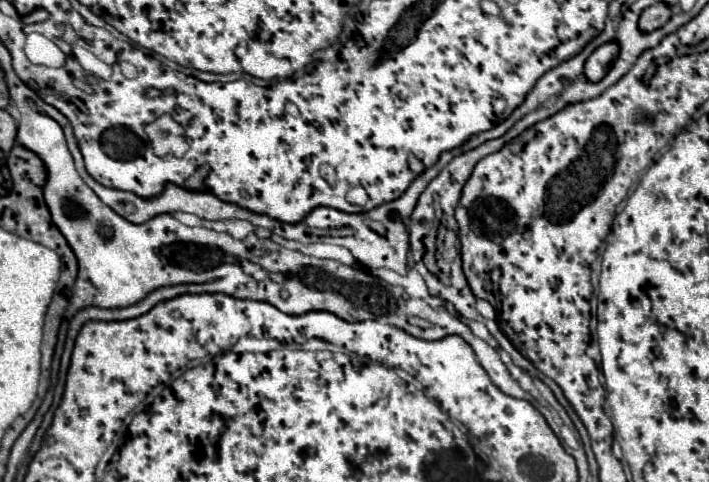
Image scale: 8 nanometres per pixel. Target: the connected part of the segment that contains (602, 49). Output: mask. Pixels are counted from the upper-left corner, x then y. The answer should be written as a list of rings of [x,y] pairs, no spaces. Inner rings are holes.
[[[609,41],[609,43],[599,45],[585,63],[587,79],[589,81],[601,81],[603,75],[607,73],[607,69],[609,69],[609,65],[617,59],[617,51],[619,51],[617,41]]]

